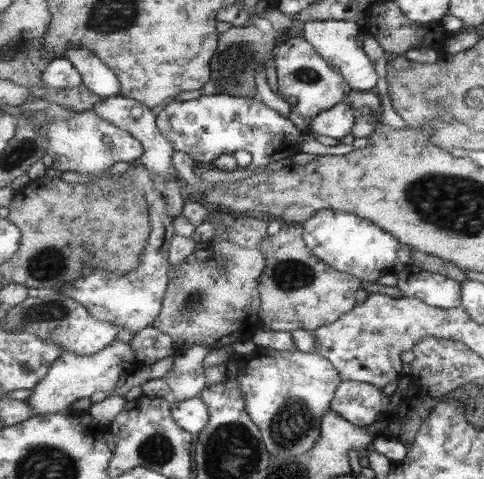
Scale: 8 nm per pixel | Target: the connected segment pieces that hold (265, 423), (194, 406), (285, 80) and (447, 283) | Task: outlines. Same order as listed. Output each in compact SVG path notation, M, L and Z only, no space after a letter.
M257 347L249 356L238 357L241 373L238 378L246 396L246 412L252 416L255 424L262 429L263 443L273 457L297 457L310 452L322 436L321 422L332 409L335 392L342 384L338 368L327 357L317 352L308 353L301 350L276 351Z
M196 397L173 406L172 416L181 428L199 435L210 422L210 409L200 397Z
M303 36L287 37L274 51L279 93L292 101L296 112L307 121L346 101L349 93L353 91L345 77L335 72L331 64Z
M421 270L399 282L405 296L426 301L434 307L452 309L462 306L462 284L444 274Z

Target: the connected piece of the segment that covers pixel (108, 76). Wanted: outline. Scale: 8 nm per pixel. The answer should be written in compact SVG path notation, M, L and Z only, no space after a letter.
M67 48L67 59L83 74L84 85L104 98L121 95L117 73L89 48Z

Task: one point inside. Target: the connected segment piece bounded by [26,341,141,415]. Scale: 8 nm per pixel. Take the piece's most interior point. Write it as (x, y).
(72, 376)

